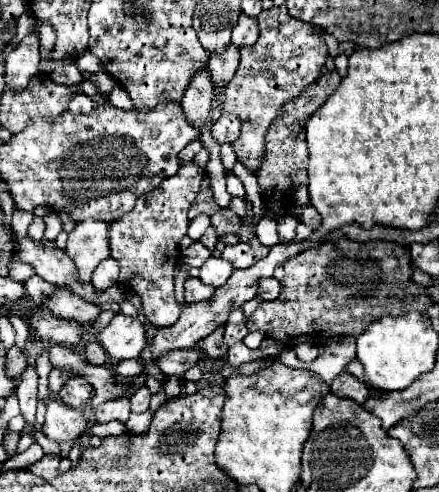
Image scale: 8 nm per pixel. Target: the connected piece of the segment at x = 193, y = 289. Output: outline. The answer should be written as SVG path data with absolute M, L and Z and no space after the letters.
M187 278L185 280L185 300L187 300L187 304L209 300L213 296L213 292L215 292L215 288L205 286L199 278Z

